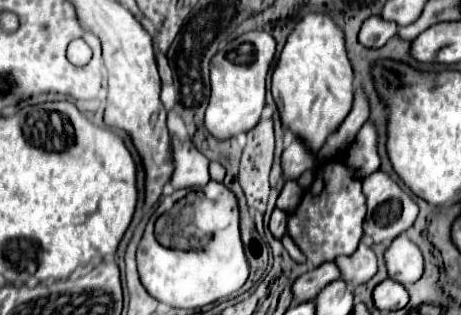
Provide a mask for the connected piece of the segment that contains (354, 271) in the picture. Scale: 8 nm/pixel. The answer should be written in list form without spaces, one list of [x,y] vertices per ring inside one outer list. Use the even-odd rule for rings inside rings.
[[[360,243],[356,253],[352,255],[342,255],[334,259],[334,263],[340,267],[342,279],[350,281],[348,285],[362,285],[376,273],[376,255],[370,249],[370,243]]]

